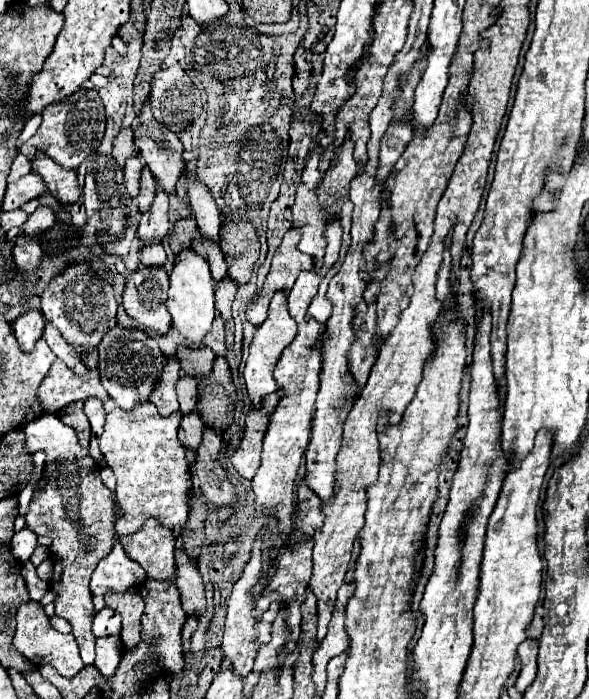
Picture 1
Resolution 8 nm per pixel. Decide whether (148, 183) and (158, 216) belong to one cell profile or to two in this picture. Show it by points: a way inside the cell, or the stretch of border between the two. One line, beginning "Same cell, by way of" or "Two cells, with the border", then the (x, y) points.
Two cells, with the border (141, 214), (150, 211), (150, 207), (152, 207), (152, 203), (156, 198), (158, 187)

